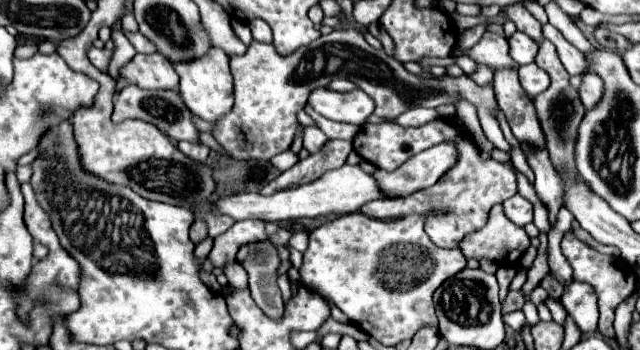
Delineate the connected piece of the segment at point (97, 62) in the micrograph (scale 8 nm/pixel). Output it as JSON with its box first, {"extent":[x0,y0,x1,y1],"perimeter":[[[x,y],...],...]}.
{"extent":[87,47,112,73],"perimeter":[[[92,47],[88,50],[87,56],[96,68],[104,73],[108,73],[108,64],[112,56],[112,51]]]}

